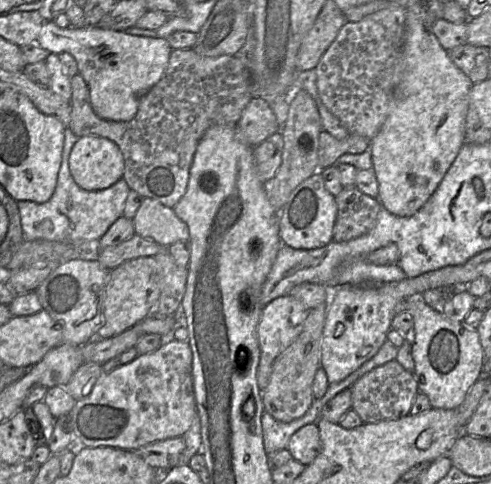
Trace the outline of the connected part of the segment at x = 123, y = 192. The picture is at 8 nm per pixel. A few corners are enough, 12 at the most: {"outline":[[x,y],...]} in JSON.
{"outline":[[66,127],[52,197],[17,201],[24,240],[97,243],[123,215],[123,177],[82,189]]}

